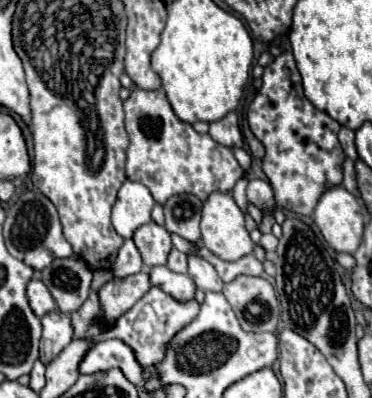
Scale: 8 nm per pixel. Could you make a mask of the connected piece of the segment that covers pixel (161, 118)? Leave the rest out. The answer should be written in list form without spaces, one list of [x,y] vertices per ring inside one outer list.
[[[134,89],[124,101],[126,133],[130,137],[126,177],[144,183],[156,203],[164,205],[172,195],[192,193],[200,201],[208,199],[212,191],[230,193],[234,183],[244,175],[230,147],[216,143],[208,133],[196,133],[190,123],[180,121],[162,89],[144,91]]]

